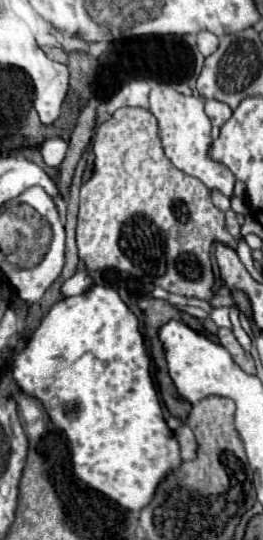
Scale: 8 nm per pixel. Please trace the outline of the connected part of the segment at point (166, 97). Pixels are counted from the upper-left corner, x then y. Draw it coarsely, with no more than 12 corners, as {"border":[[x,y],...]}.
{"border":[[153,82],[149,110],[167,158],[231,196],[233,172],[209,158],[199,96]]}

